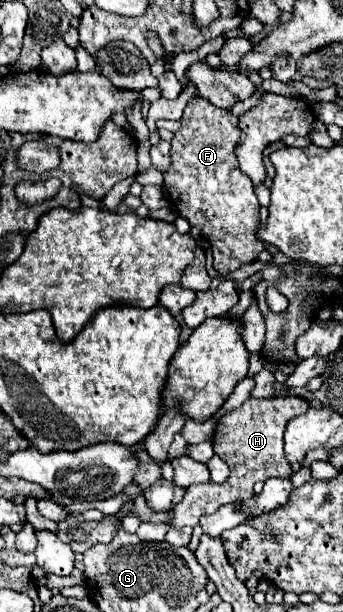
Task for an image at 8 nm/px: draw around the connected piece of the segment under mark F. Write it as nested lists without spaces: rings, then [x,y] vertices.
[[[193,96],[183,110],[181,124],[181,130],[175,132],[171,140],[171,166],[163,174],[163,184],[173,210],[211,244],[213,268],[227,276],[239,266],[257,260],[259,252],[265,248],[255,236],[261,222],[253,182],[239,170],[233,154],[239,142],[237,118],[223,108],[215,108],[209,100]]]

